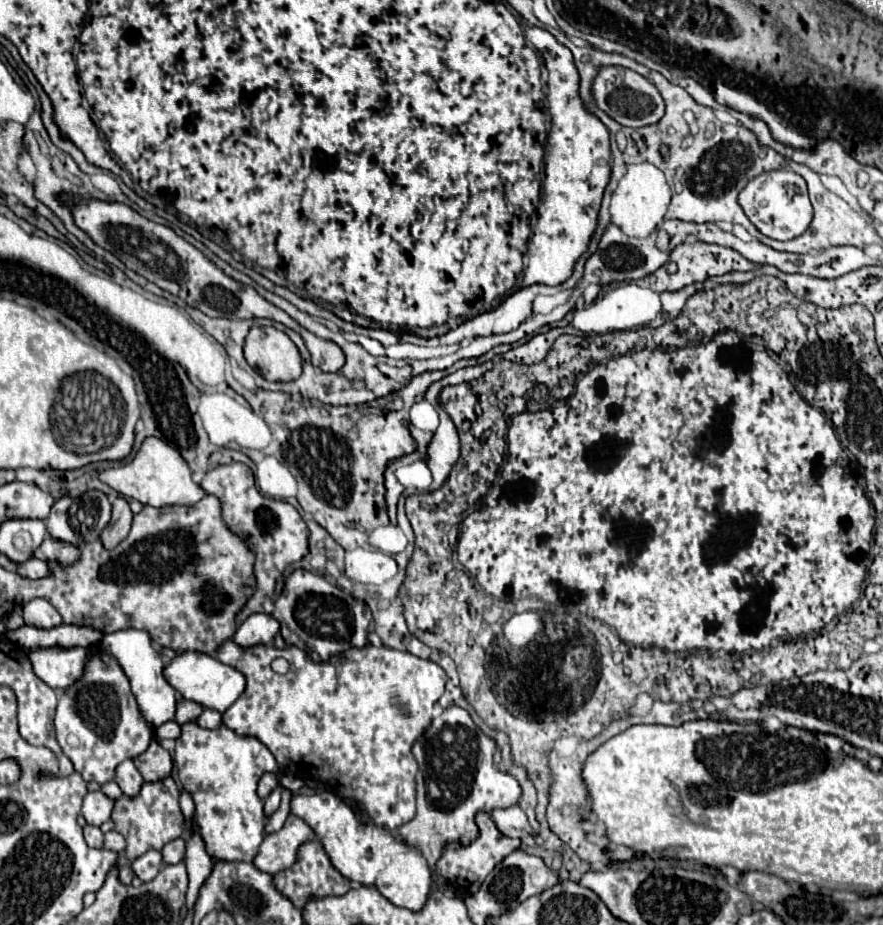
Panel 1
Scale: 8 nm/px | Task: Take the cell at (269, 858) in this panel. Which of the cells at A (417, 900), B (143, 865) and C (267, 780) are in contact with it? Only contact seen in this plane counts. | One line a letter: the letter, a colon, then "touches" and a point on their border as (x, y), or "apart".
A: touches (306, 824)
B: apart
C: apart

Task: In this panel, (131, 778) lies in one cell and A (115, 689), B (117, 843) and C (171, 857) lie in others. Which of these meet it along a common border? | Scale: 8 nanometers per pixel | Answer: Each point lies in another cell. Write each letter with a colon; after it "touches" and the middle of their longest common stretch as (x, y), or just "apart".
A: touches (118, 764)
B: apart
C: apart

